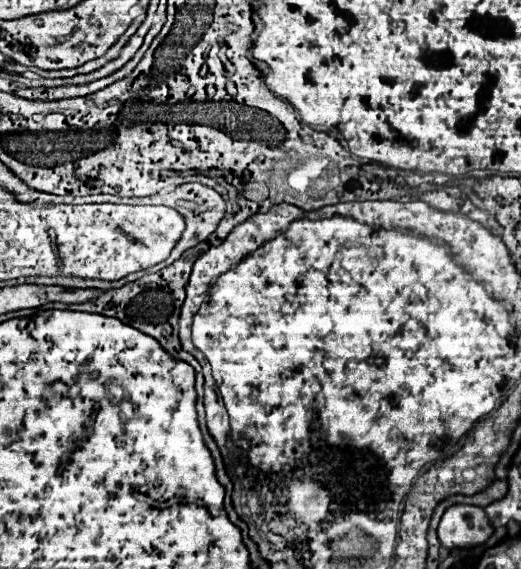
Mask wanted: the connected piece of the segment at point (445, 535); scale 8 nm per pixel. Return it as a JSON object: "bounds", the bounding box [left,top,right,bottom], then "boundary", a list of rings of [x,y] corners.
{"bounds":[437,504,493,548],"boundary":[[[453,504],[449,506],[439,522],[437,534],[443,546],[463,548],[463,546],[479,546],[491,536],[493,528],[479,506],[471,504]]]}

